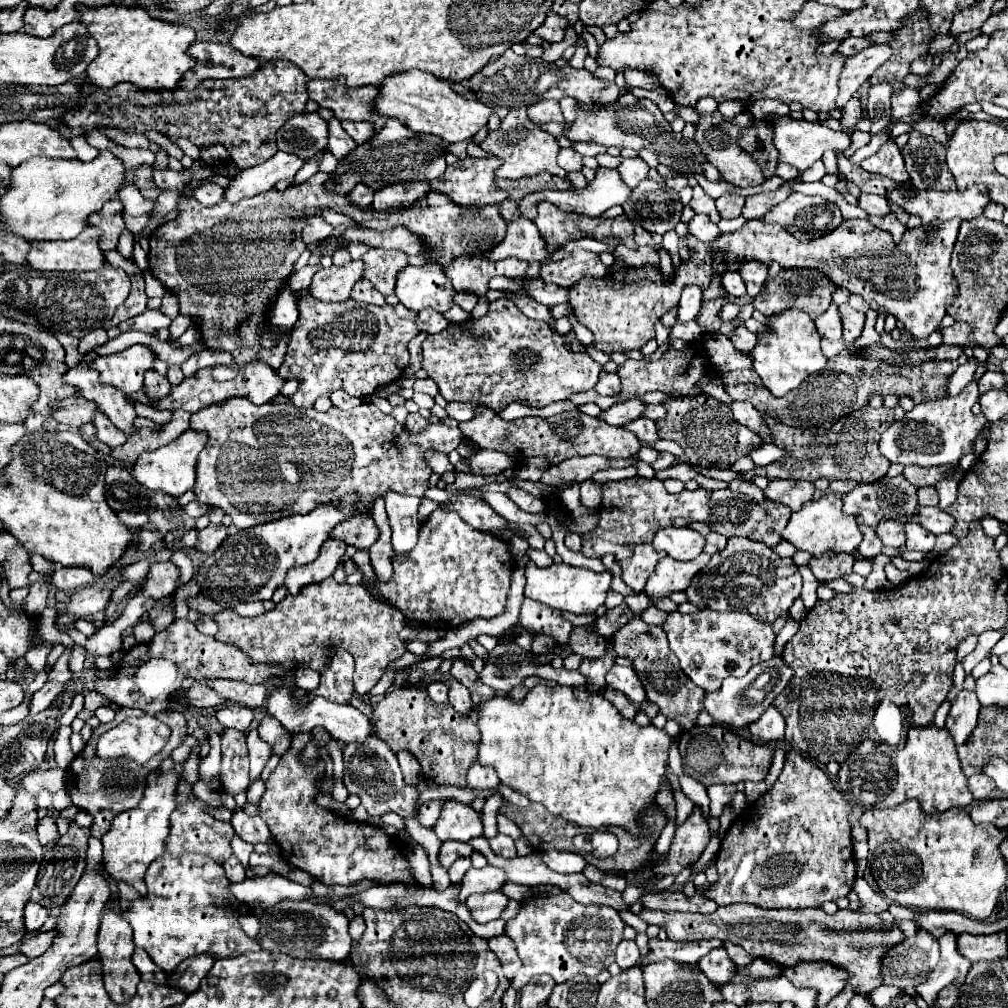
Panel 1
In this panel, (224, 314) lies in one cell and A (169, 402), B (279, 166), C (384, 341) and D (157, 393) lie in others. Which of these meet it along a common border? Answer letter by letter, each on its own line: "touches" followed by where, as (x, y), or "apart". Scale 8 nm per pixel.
A: touches (255, 360)
B: touches (244, 198)
C: touches (287, 348)
D: apart

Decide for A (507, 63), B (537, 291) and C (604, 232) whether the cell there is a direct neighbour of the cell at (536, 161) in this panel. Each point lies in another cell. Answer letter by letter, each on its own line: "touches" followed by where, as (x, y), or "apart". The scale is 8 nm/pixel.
A: touches (519, 107)
B: apart
C: apart

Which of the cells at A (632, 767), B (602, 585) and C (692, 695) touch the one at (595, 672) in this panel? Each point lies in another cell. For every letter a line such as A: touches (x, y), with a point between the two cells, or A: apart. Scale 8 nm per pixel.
A: touches (592, 692)
B: apart
C: touches (613, 649)

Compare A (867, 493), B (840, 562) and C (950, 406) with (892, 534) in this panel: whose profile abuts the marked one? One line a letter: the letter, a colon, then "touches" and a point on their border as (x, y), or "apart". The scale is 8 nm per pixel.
A: touches (890, 518)
B: apart
C: apart

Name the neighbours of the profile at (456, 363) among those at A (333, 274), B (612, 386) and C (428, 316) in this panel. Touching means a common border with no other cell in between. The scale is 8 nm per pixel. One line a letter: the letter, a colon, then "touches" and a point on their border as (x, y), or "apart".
A: apart
B: touches (597, 379)
C: touches (440, 331)

